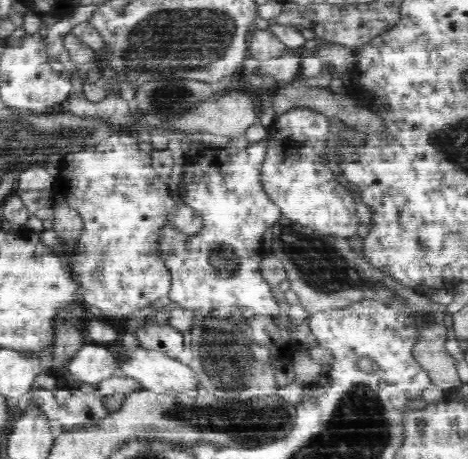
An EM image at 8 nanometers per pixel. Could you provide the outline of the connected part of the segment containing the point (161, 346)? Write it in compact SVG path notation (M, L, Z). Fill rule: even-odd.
M149 324L136 331L140 347L162 351L172 358L176 358L184 347L184 335L176 328Z

